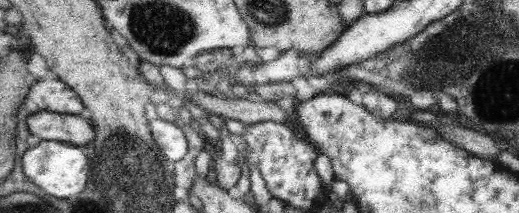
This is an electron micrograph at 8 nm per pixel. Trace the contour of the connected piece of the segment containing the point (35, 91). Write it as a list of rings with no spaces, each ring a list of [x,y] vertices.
[[[48,77],[30,86],[27,98],[36,104],[39,111],[59,114],[81,115],[83,101],[80,95],[59,78]]]

